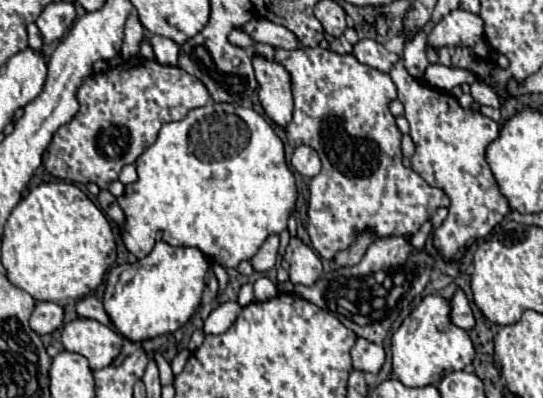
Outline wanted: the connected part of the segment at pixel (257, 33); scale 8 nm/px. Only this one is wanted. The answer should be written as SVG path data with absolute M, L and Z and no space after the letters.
M253 18L249 24L243 26L243 30L255 40L263 44L271 44L275 48L285 48L285 50L299 50L303 44L297 40L293 32L289 32L281 24L273 24L265 18Z

